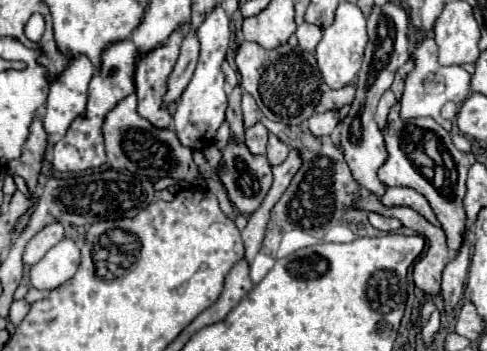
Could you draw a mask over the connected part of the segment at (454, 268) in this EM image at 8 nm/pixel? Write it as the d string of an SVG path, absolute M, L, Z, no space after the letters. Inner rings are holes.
M463 241L459 253L453 257L453 261L447 263L443 269L443 285L441 295L445 301L445 311L457 309L457 303L465 289L465 277L469 271L469 259L471 259L471 247L467 241Z

